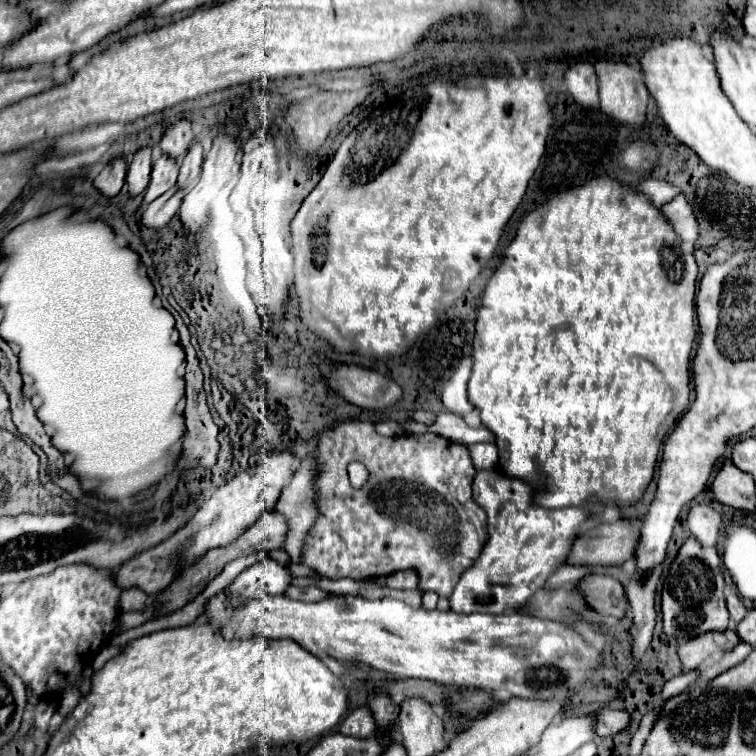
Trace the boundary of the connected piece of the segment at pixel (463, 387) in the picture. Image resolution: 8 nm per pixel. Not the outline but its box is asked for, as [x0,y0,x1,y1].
[443,358,473,416]

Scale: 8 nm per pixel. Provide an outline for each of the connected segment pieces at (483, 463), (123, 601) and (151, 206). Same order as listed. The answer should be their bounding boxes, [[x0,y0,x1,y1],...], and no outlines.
[[469,444,497,470],[119,588,147,612],[143,186,185,228]]

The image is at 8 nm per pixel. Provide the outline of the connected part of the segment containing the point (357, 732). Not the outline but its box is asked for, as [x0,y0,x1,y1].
[339,706,375,738]

